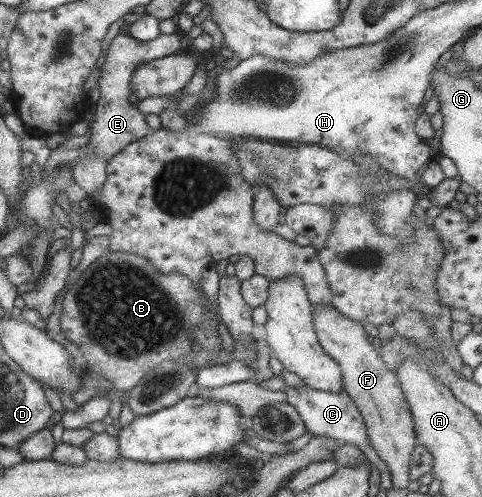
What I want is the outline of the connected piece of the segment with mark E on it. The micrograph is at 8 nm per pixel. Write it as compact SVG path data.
M119 32L111 40L109 48L106 51L106 60L100 67L98 78L99 99L96 102L93 123L91 123L91 135L84 145L85 150L89 150L89 157L83 157L81 161L75 161L71 167L71 176L79 188L82 188L87 196L93 198L93 209L96 210L99 217L99 204L96 202L97 187L101 189L103 181L106 179L106 166L108 160L118 153L124 146L127 146L135 138L147 135L151 129L145 123L145 117L127 101L129 92L129 78L131 74L143 62L155 58L164 58L172 54L179 54L185 50L179 38L174 33L167 35L157 35L149 41L137 41L127 32Z

